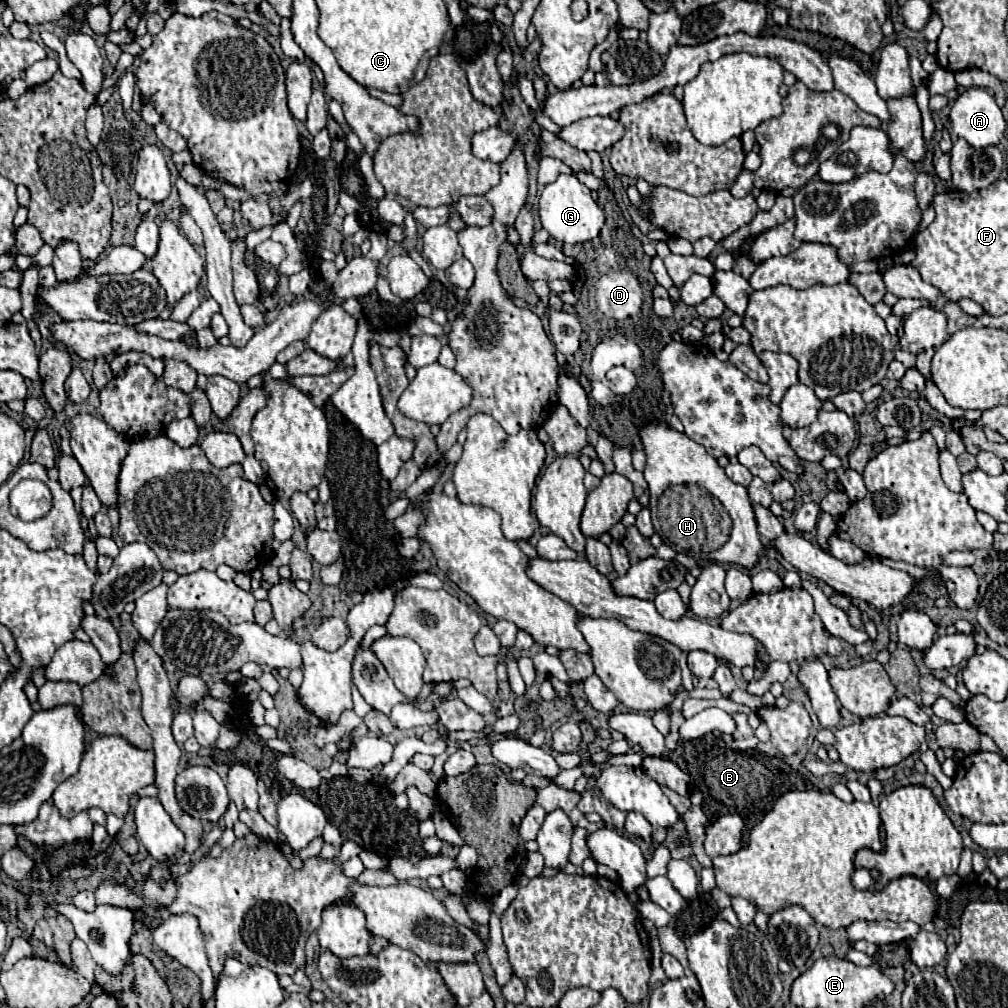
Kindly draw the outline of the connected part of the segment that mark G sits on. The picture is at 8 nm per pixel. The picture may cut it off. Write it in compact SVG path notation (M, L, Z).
M571 173L571 175L559 175L553 183L549 183L541 197L539 197L539 219L541 227L549 231L549 235L561 243L585 243L599 235L605 215L603 209L591 199L591 191Z

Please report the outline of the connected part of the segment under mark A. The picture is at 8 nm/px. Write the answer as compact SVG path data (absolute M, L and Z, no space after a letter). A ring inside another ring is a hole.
M971 87L957 97L949 113L951 131L973 147L997 145L1003 139L1007 121L995 97L981 87Z

